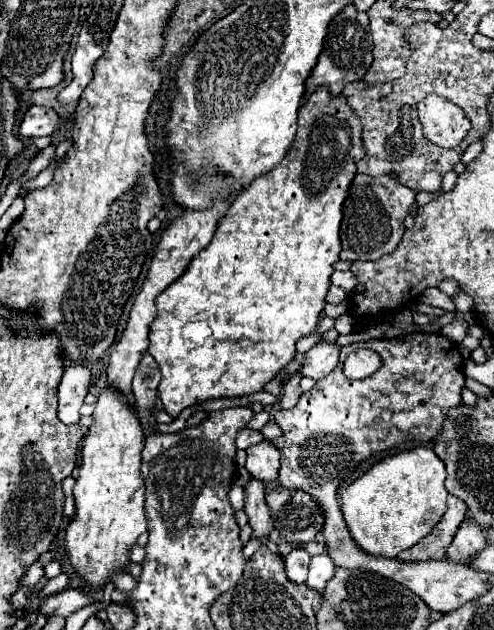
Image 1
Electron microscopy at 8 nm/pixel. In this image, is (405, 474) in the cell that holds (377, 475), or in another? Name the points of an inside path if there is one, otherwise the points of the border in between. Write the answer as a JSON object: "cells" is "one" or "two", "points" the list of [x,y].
{"cells":"one","points":[[394,469]]}

